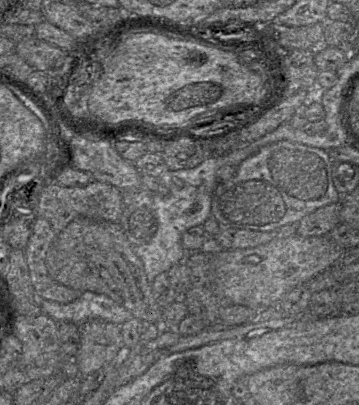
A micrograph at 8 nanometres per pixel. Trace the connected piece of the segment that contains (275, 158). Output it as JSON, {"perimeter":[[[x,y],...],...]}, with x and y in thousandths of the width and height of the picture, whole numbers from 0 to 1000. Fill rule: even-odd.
{"perimeter":[[[802,346],[747,356],[677,395],[643,444],[604,454],[588,533],[616,560],[738,573],[827,553],[880,516],[947,499],[953,484],[930,462],[922,407],[908,370]]]}

